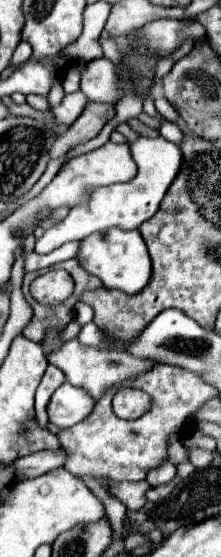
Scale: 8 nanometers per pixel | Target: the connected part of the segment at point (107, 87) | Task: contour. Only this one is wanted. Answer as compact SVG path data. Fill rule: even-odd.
M104 57L88 61L82 71L80 89L90 101L116 103L120 99L120 83L112 61Z

